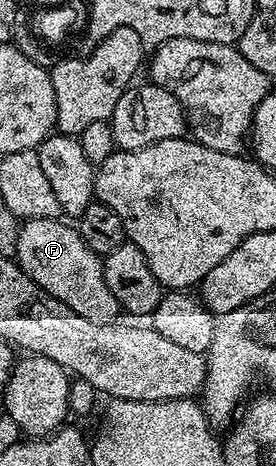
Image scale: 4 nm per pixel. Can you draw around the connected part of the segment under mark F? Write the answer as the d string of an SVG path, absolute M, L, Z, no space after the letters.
M61 218L24 221L17 230L17 263L44 292L63 302L75 314L96 324L116 321L119 305L115 294L107 290L102 257L89 249L74 225L72 228L64 222L69 223Z

